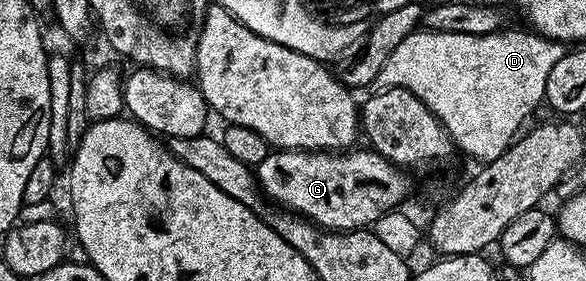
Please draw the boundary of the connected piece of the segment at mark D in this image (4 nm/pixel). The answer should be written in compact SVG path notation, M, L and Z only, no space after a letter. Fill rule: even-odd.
M423 28L417 29L416 33L406 36L406 40L402 40L402 44L398 44L398 48L394 48L394 52L390 52L390 57L387 58L386 64L382 64L382 72L378 72L375 85L390 90L402 88L403 90L410 91L414 96L418 96L418 100L422 100L422 104L426 104L426 108L430 108L430 112L434 112L437 120L444 125L446 132L452 137L453 147L459 153L461 150L462 153L469 154L472 158L477 158L477 163L480 164L487 164L498 160L498 156L502 156L502 152L506 152L517 135L521 133L520 125L539 106L542 106L544 93L546 92L546 80L550 76L551 70L554 69L554 64L558 64L558 60L562 60L562 56L566 52L565 43L555 42L553 38L543 38L541 34L529 32L527 29L524 29L525 31L506 30L486 35L468 35L459 34L458 32L434 32L433 30Z

